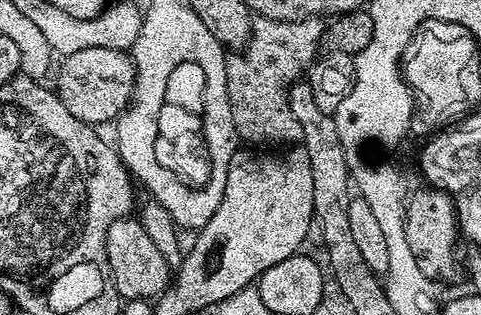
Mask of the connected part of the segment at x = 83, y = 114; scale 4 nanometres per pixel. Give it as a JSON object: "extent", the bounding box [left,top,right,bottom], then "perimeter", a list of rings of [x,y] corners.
{"extent":[54,48,136,124],"perimeter":[[[82,48],[82,52],[69,54],[61,62],[64,63],[60,66],[54,93],[60,97],[62,104],[66,104],[66,112],[70,112],[70,116],[89,124],[112,124],[128,109],[132,94],[136,91],[136,65],[132,62],[131,53],[114,48]]]}

